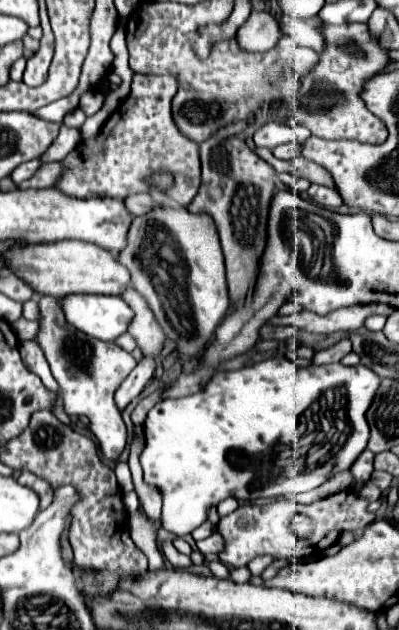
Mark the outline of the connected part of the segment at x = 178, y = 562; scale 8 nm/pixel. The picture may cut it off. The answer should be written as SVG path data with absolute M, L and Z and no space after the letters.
M165 542L165 544L163 544L163 554L165 554L165 558L167 558L175 568L189 568L189 566L193 564L191 558L185 556L185 554L181 554L171 542Z

